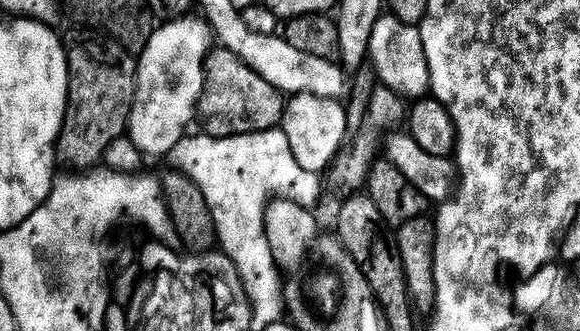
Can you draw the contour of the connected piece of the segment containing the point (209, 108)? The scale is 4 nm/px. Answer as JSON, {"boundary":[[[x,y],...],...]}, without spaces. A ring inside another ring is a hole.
{"boundary":[[[214,47],[203,61],[205,86],[199,104],[200,115],[222,120],[232,135],[255,134],[259,131],[274,131],[282,123],[287,112],[287,100],[283,93],[258,76],[229,49]]]}

